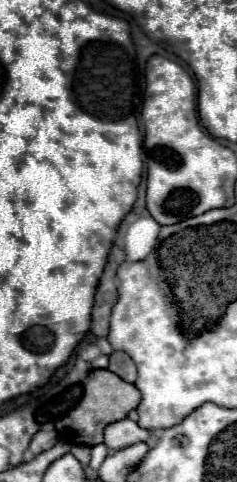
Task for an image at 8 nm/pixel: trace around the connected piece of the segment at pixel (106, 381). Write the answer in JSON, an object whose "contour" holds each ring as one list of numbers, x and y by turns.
{"contour":[[92,369,86,377,84,395,80,403,62,417,62,427,72,429,76,435,80,435,86,441,86,445,96,445,96,443,102,443,104,427,108,423,124,419,128,411,138,407,138,403,140,403,140,391,132,383,122,381,116,373,108,369]]}

